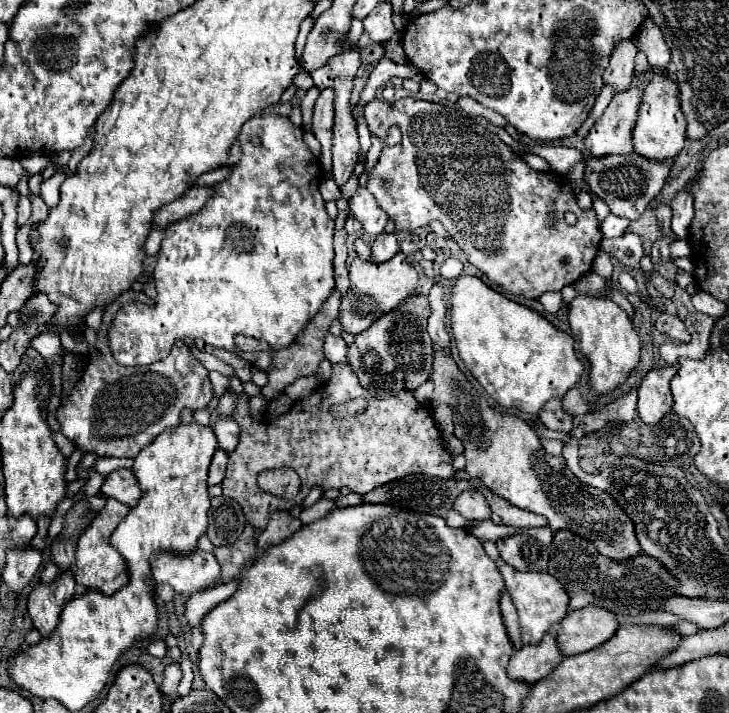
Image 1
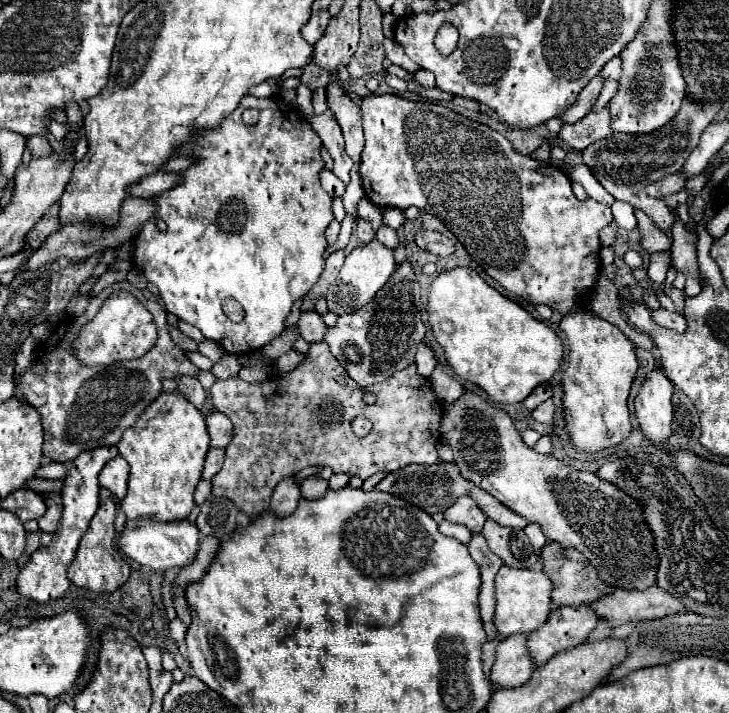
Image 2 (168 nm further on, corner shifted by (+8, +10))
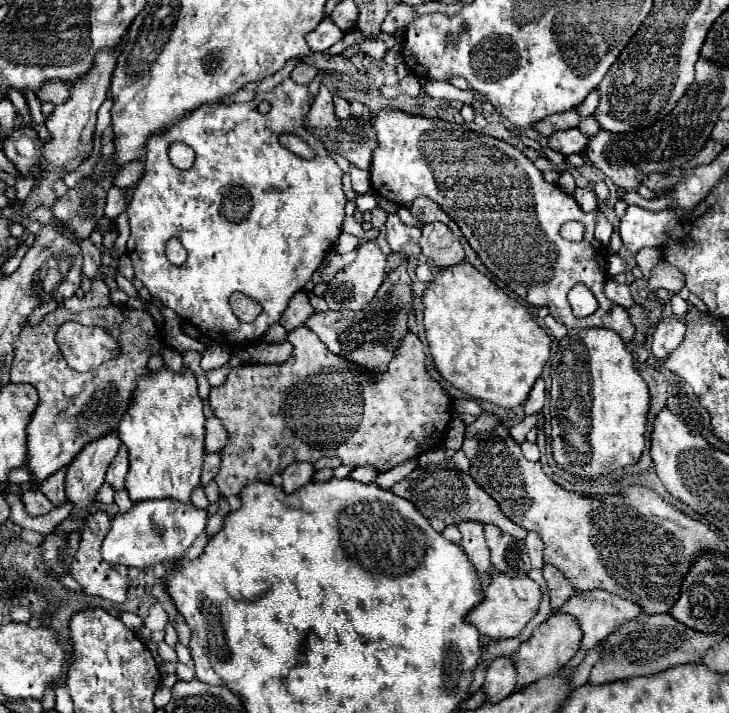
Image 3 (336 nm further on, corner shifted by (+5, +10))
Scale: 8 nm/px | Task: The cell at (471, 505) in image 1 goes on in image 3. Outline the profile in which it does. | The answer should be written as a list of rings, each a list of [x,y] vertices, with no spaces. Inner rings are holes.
[[[463,522],[463,524],[457,524],[457,528],[461,530],[461,536],[463,536],[461,548],[465,550],[467,558],[473,562],[479,576],[489,576],[493,564],[489,562],[487,544],[485,544],[485,538],[483,538],[483,524]]]

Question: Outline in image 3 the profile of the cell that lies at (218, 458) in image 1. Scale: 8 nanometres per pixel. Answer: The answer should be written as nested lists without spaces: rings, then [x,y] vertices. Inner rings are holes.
[[[207,454],[207,456],[205,456],[203,474],[201,474],[201,484],[209,484],[209,482],[217,476],[219,464],[221,464],[221,456],[219,456],[219,454]]]

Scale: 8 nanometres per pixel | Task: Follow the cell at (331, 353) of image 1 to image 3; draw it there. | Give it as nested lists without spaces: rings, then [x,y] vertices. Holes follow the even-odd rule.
[[[299,290],[299,292],[289,300],[289,304],[287,304],[285,312],[281,314],[281,320],[279,320],[279,322],[281,322],[281,326],[283,326],[287,332],[291,332],[291,330],[295,330],[295,328],[299,328],[299,326],[305,326],[307,316],[311,316],[313,312],[315,312],[315,310],[311,308],[305,290]]]

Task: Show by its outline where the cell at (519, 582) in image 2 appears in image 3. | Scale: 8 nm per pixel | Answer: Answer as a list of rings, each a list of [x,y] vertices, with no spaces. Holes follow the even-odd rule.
[[[497,574],[491,578],[489,586],[485,588],[485,598],[481,604],[477,604],[471,612],[467,612],[465,620],[479,630],[479,634],[491,638],[491,640],[505,640],[515,638],[525,628],[525,624],[535,616],[541,602],[541,590],[539,584],[531,578],[511,578]]]

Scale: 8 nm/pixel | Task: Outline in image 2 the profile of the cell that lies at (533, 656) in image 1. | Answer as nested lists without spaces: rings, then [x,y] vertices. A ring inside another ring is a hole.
[[[508,636],[496,648],[496,662],[490,678],[496,688],[514,688],[530,680],[536,664],[528,652],[528,636]]]

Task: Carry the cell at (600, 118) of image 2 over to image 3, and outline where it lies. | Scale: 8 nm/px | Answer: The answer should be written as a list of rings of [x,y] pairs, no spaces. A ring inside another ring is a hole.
[[[571,128],[571,130],[563,130],[563,132],[553,132],[549,136],[549,148],[563,154],[563,156],[569,156],[569,154],[575,154],[575,152],[583,152],[583,148],[587,146],[587,136],[583,136],[577,128]]]

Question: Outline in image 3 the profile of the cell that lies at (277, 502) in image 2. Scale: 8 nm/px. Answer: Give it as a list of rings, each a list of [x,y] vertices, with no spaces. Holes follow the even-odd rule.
[[[293,462],[281,472],[281,486],[285,492],[295,492],[297,488],[313,480],[315,468],[311,462]]]

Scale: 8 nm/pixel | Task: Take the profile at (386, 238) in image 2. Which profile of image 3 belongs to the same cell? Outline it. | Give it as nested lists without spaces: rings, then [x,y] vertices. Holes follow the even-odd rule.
[[[389,214],[387,222],[385,222],[386,240],[391,246],[393,252],[399,254],[421,254],[419,248],[419,238],[421,232],[413,226],[405,226],[397,214]]]

